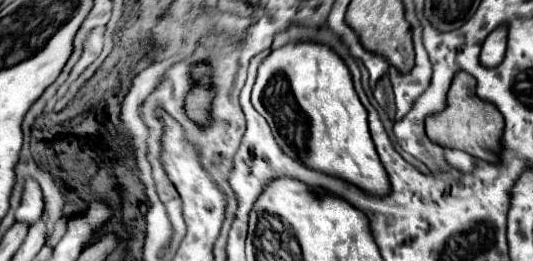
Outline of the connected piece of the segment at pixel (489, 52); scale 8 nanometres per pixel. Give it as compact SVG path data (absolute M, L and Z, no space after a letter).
M505 27L495 29L495 31L485 39L483 49L481 49L481 55L479 55L483 67L489 67L489 69L491 69L491 67L497 67L497 65L503 61L503 57L505 57L505 41L507 41L507 31L505 31Z

